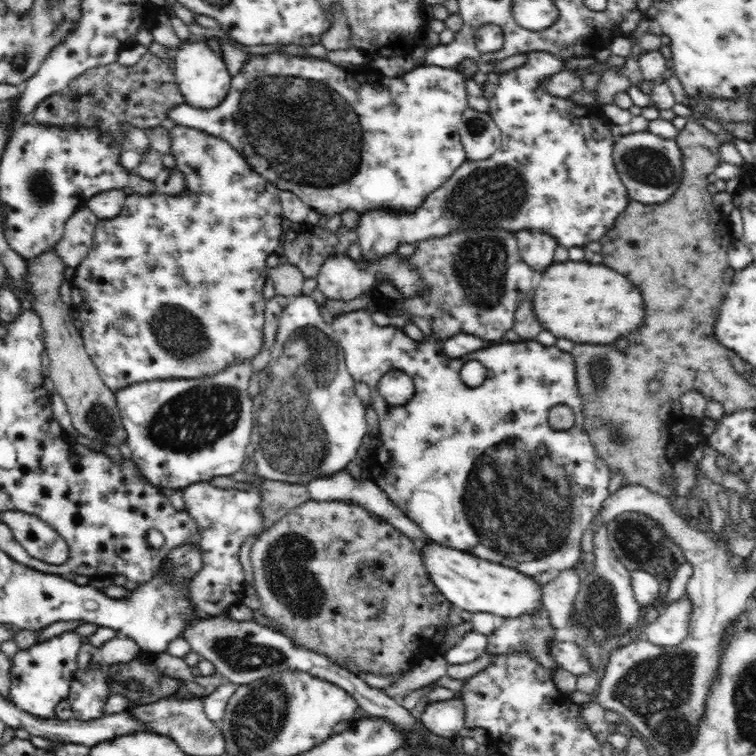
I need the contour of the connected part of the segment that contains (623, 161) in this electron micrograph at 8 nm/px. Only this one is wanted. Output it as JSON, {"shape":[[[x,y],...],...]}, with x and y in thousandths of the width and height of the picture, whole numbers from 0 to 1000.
{"shape":[[[858,172],[832,175],[813,184],[811,197],[813,221],[832,255],[832,262],[843,265],[851,274],[881,269],[902,237],[902,200],[893,184],[874,183]]]}

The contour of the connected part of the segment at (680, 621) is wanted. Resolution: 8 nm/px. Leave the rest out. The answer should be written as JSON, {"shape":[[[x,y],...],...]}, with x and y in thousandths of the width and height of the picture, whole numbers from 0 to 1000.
{"shape":[[[906,786],[881,802],[852,833],[856,845],[868,854],[897,854],[910,840],[914,796]]]}

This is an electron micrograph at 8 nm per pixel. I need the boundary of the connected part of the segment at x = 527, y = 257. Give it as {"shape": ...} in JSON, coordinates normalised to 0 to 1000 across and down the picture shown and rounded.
{"shape":[[[688,304],[688,307],[683,307],[683,315],[685,315],[685,325],[688,325],[687,335],[698,352],[717,360],[722,352],[730,349],[733,331],[738,325],[730,311],[714,310],[712,306]]]}

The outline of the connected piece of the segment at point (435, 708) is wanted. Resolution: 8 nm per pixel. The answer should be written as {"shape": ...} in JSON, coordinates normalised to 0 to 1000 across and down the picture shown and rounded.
{"shape":[[[602,921],[590,929],[567,930],[556,955],[574,972],[601,976],[615,962],[615,933],[611,923]]]}

